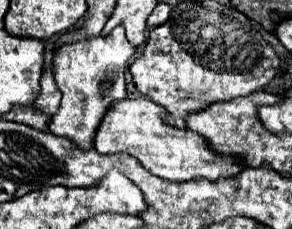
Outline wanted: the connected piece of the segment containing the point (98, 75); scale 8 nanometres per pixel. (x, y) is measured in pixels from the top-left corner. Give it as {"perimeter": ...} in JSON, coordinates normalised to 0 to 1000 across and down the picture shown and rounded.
{"perimeter":[[[394,118],[366,162],[216,197],[182,266],[188,354],[216,406],[216,432],[161,563],[182,590],[223,590],[250,607],[284,659],[318,651],[318,598],[332,590],[360,485],[373,485],[387,450],[435,432],[428,301],[455,240],[462,205],[435,179],[421,118]]]}

